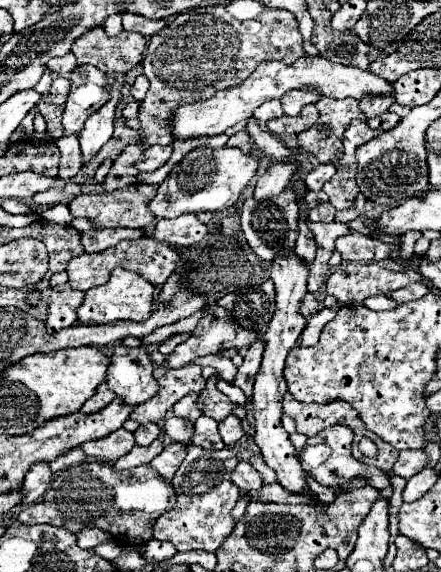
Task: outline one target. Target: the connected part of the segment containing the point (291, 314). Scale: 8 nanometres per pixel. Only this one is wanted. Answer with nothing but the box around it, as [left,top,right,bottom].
[251,253,309,493]

